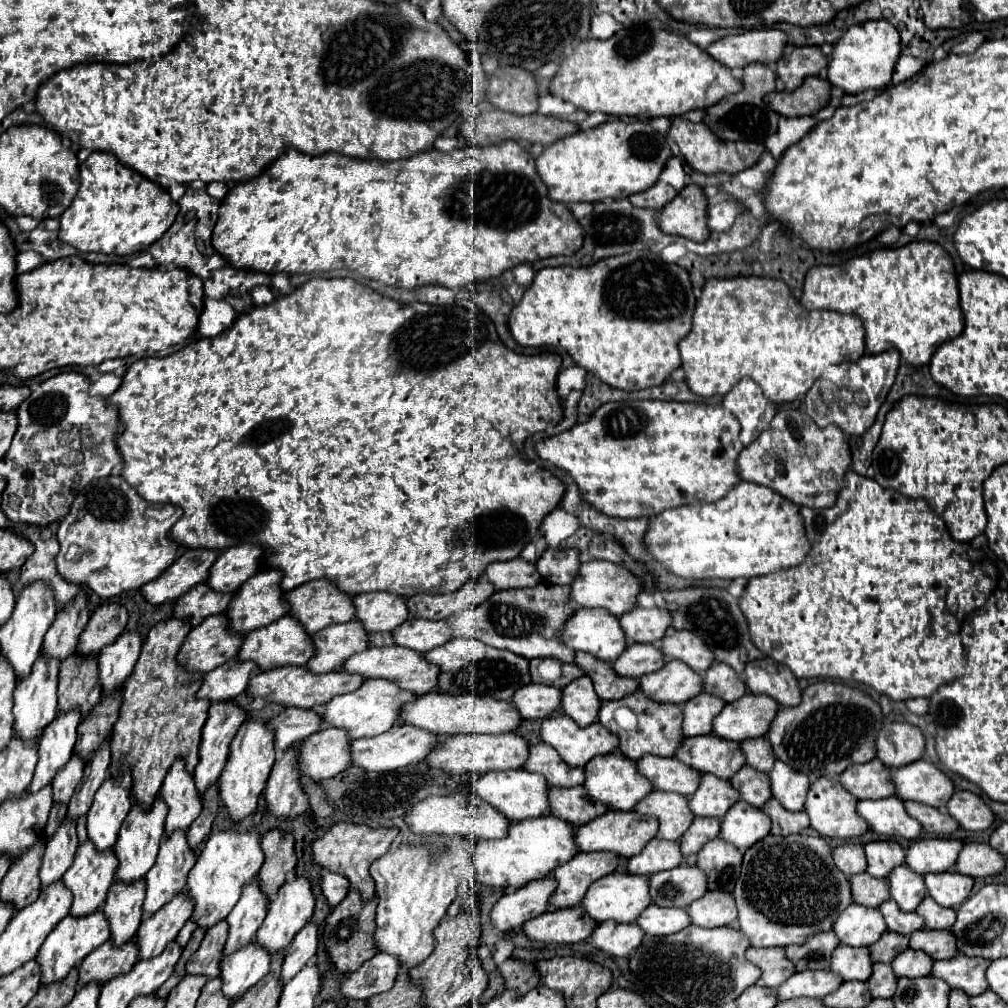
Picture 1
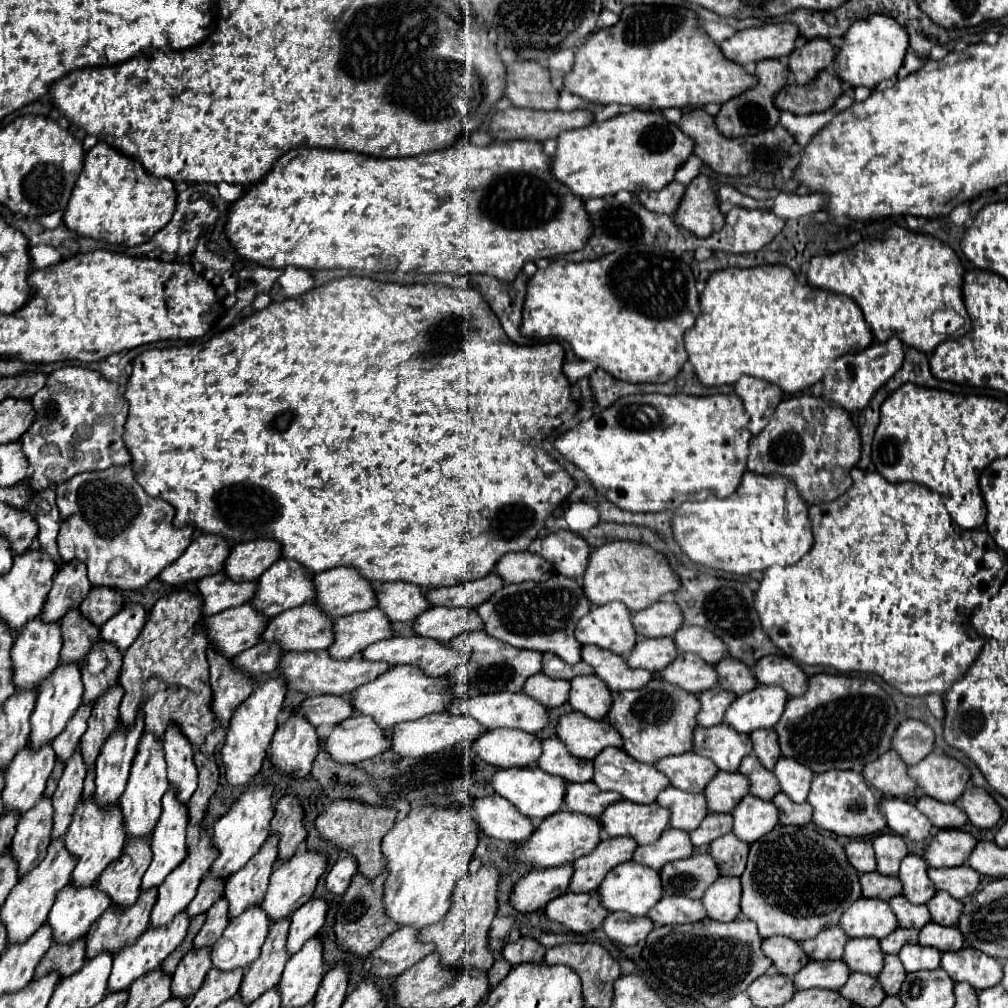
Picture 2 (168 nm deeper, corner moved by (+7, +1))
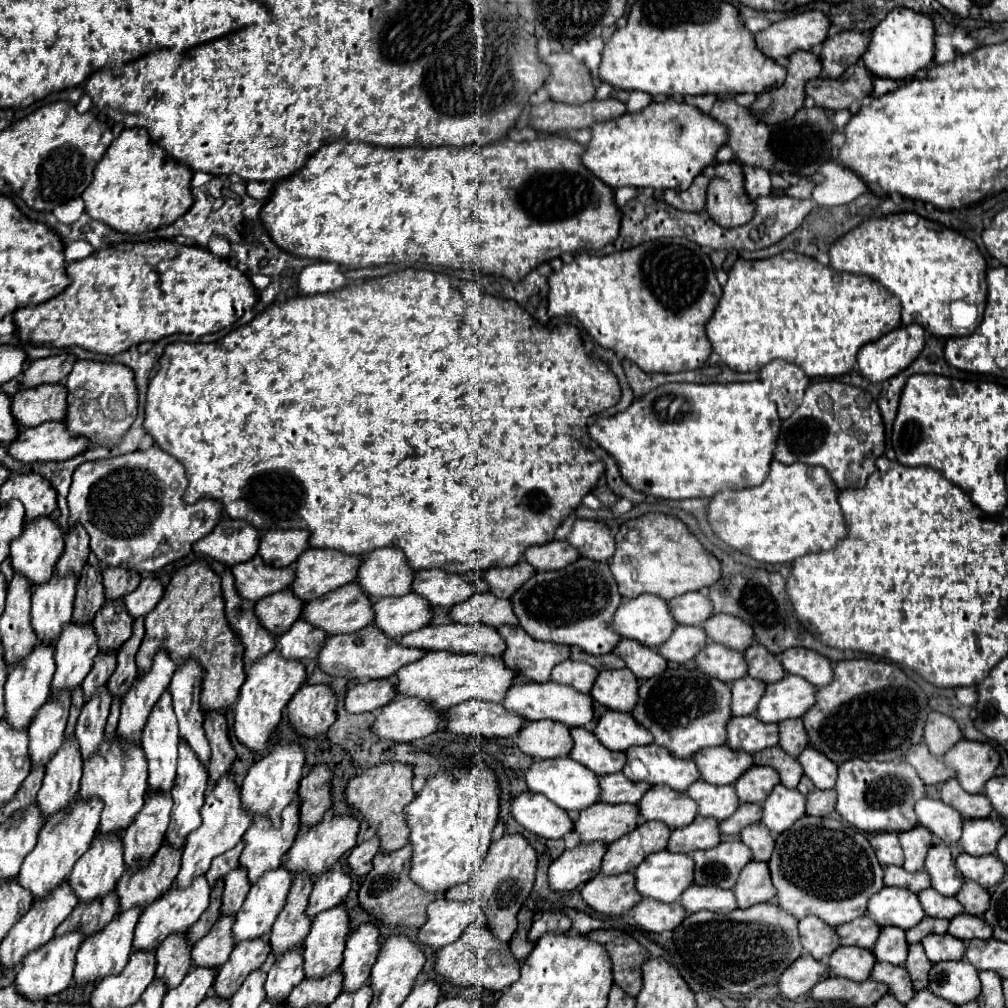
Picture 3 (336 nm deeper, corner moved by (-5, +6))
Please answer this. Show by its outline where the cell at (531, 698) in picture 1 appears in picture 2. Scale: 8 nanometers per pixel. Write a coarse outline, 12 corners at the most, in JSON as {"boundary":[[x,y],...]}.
{"boundary":[[536,673],[522,693],[546,709],[568,699],[570,681]]}

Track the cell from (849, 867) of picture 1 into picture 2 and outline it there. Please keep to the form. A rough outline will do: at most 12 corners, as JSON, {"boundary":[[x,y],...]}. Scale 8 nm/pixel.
{"boundary":[[854,839],[844,847],[858,873],[874,871],[870,841]]}

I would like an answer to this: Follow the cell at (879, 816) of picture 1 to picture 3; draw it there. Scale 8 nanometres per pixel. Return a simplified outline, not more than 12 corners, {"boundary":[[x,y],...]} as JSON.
{"boundary":[[918,800],[918,822],[942,842],[962,836],[962,814],[942,800]]}

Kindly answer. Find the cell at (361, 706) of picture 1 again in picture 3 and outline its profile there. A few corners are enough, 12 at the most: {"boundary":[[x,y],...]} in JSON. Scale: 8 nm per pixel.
{"boundary":[[426,652],[396,674],[438,710],[502,702],[516,670],[484,654]]}

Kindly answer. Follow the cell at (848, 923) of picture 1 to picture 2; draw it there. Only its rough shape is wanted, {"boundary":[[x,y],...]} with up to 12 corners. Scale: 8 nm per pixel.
{"boundary":[[860,897],[842,913],[848,937],[882,939],[898,925],[888,903]]}

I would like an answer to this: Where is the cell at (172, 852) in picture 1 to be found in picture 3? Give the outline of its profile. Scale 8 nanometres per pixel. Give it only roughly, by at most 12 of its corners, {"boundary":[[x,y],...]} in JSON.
{"boundary":[[178,742],[174,808],[166,838],[184,846],[200,826],[208,768]]}

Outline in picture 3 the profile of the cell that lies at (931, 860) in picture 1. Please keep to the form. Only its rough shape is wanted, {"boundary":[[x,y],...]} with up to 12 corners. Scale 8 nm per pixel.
{"boundary":[[1000,818],[964,820],[962,848],[994,854],[1006,834]]}

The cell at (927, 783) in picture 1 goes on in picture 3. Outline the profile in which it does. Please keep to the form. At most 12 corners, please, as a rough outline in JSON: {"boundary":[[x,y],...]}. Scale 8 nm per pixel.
{"boundary":[[960,740],[944,754],[960,786],[974,794],[1000,766],[986,742]]}

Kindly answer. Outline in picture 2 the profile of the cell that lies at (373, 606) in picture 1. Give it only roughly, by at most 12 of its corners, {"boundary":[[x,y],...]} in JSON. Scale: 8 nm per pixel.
{"boundary":[[402,581],[374,583],[390,623],[428,609],[422,589]]}

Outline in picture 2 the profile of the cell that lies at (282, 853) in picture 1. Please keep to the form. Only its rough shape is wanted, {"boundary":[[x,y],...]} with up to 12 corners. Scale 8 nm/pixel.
{"boundary":[[294,797],[276,803],[270,835],[278,835],[278,861],[288,861],[306,837]]}

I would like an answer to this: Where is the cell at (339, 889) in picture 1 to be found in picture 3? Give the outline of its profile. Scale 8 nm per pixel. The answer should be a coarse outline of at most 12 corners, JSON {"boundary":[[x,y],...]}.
{"boundary":[[378,836],[354,846],[348,866],[354,874],[366,876],[372,858],[380,848]]}

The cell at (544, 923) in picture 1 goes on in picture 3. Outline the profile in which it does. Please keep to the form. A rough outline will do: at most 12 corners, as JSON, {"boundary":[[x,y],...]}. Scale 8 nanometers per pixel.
{"boundary":[[634,872],[598,874],[582,898],[600,914],[626,914],[642,900]]}

